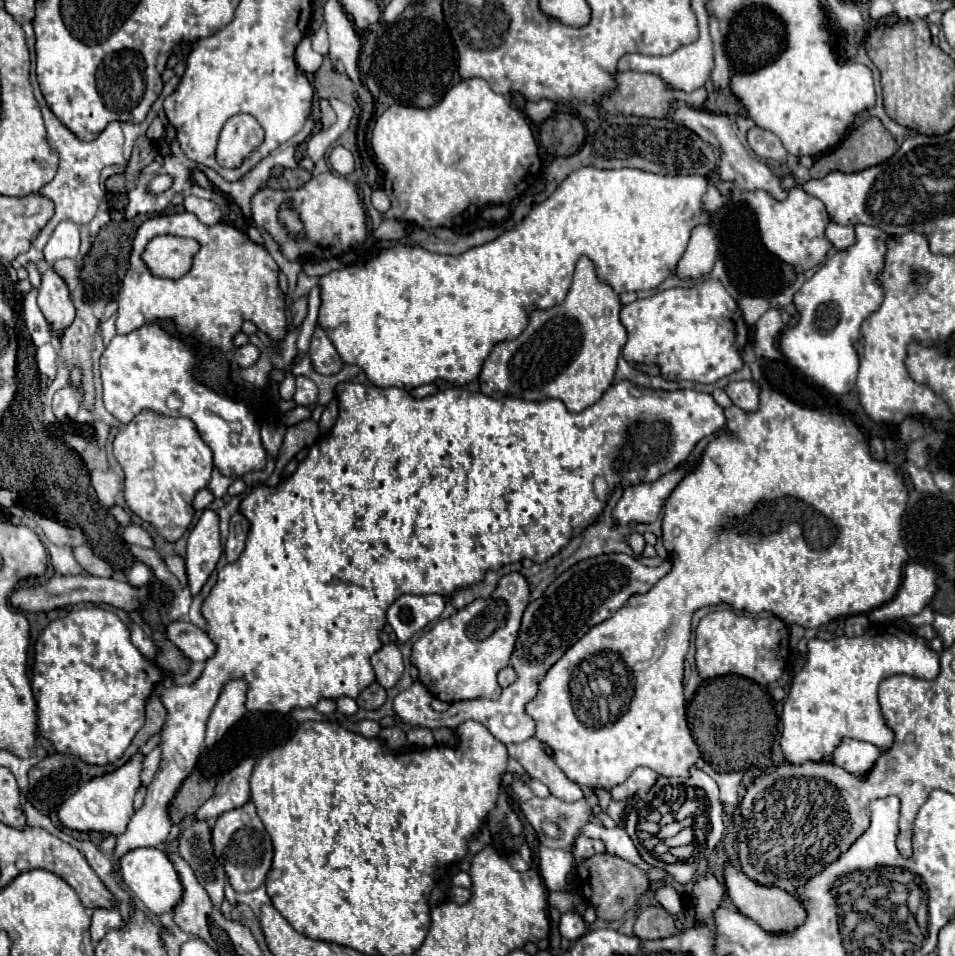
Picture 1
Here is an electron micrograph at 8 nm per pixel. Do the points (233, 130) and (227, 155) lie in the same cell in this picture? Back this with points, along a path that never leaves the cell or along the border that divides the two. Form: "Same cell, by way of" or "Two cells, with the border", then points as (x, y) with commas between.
Same cell, by way of (228, 141)

